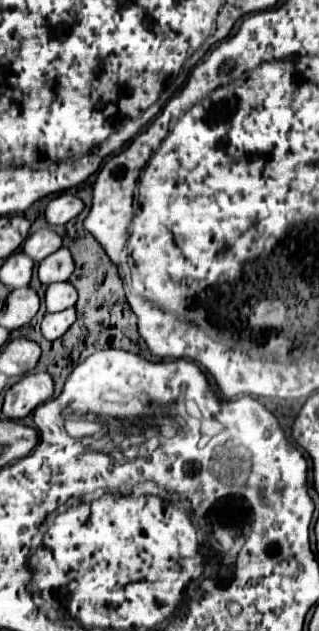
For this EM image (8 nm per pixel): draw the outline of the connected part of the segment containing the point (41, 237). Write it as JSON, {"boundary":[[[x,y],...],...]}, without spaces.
{"boundary":[[[41,228],[41,230],[33,232],[31,236],[27,236],[27,240],[23,244],[23,252],[29,254],[35,262],[41,262],[43,258],[47,258],[49,254],[53,254],[59,248],[61,248],[61,236],[49,228]]]}

